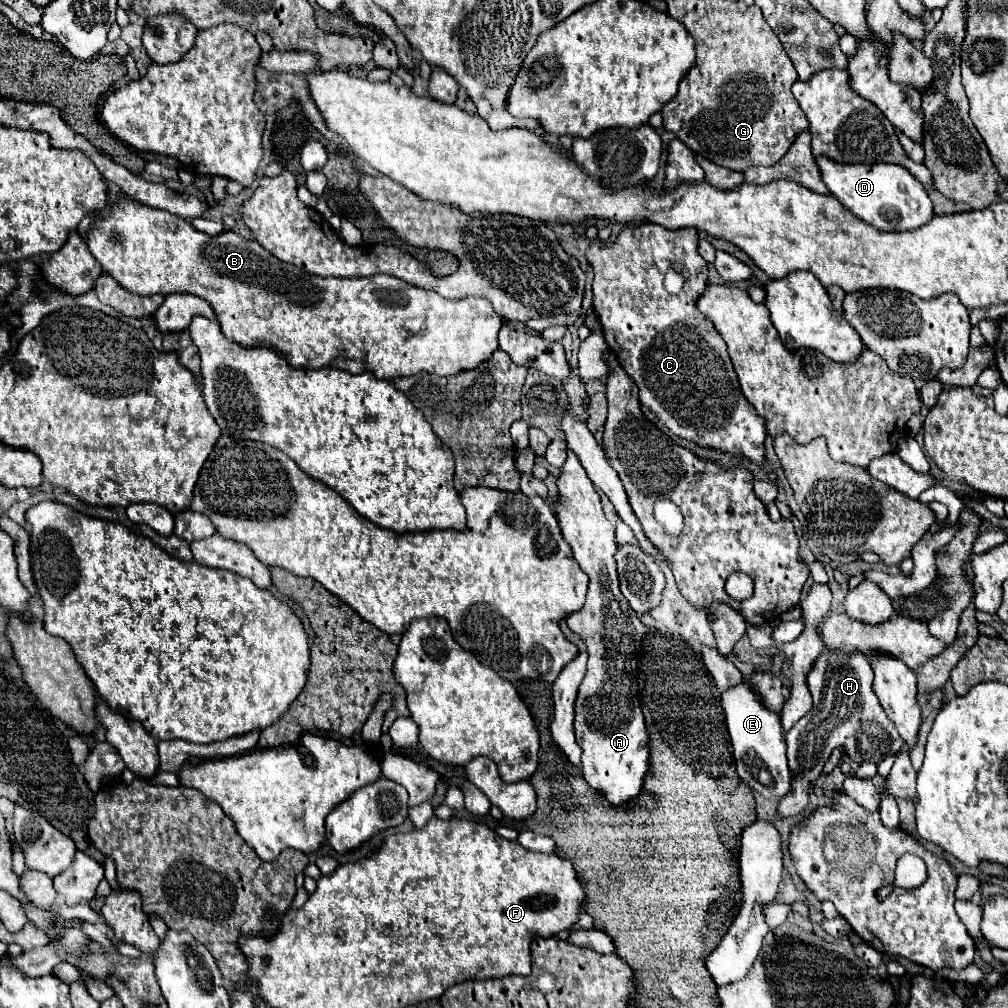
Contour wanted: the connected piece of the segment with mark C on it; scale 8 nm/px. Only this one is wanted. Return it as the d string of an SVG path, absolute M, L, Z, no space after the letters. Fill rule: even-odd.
M656 224L628 226L616 236L616 242L608 246L594 240L586 250L586 258L594 266L594 310L602 324L608 350L636 382L640 390L640 402L648 406L676 436L686 438L702 448L718 448L724 452L748 456L754 464L762 464L766 440L764 418L758 416L758 412L750 408L742 396L722 336L696 308L696 300L708 284L708 268L698 254L698 230L668 230ZM668 270L684 276L684 288L680 294L670 294L664 288L664 276Z

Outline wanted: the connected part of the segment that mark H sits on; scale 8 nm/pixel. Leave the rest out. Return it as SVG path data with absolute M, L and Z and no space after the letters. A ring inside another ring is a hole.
M824 648L818 656L808 674L808 688L814 698L814 706L790 732L786 732L788 762L794 772L794 792L780 800L780 816L796 816L808 806L808 784L820 776L830 752L836 746L844 746L846 756L858 764L878 764L888 754L900 752L904 740L874 696L872 680L874 674L864 656L842 656L842 652L830 652L830 648Z

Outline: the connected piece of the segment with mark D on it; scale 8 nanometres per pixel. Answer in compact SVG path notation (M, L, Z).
M824 156L816 158L822 180L828 186L828 190L846 206L852 214L856 214L866 224L884 230L884 232L904 232L904 230L916 230L930 222L934 216L932 200L928 198L926 188L922 182L906 168L898 164L838 164Z

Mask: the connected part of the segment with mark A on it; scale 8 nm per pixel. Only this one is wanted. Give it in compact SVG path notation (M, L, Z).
M568 452L568 460L562 466L558 490L562 500L562 506L558 508L558 522L564 540L572 546L574 560L590 578L586 604L566 618L568 628L584 640L590 656L588 672L576 698L574 722L576 740L584 750L582 774L584 780L594 790L602 792L612 804L622 804L638 796L642 778L648 772L648 732L640 710L636 674L642 640L650 630L644 628L638 618L632 618L632 614L624 616L624 622L620 624L620 614L616 614L616 608L624 608L622 602L626 600L622 600L618 590L618 574L614 564L618 544L614 538L614 526L606 520L600 496L574 452Z

